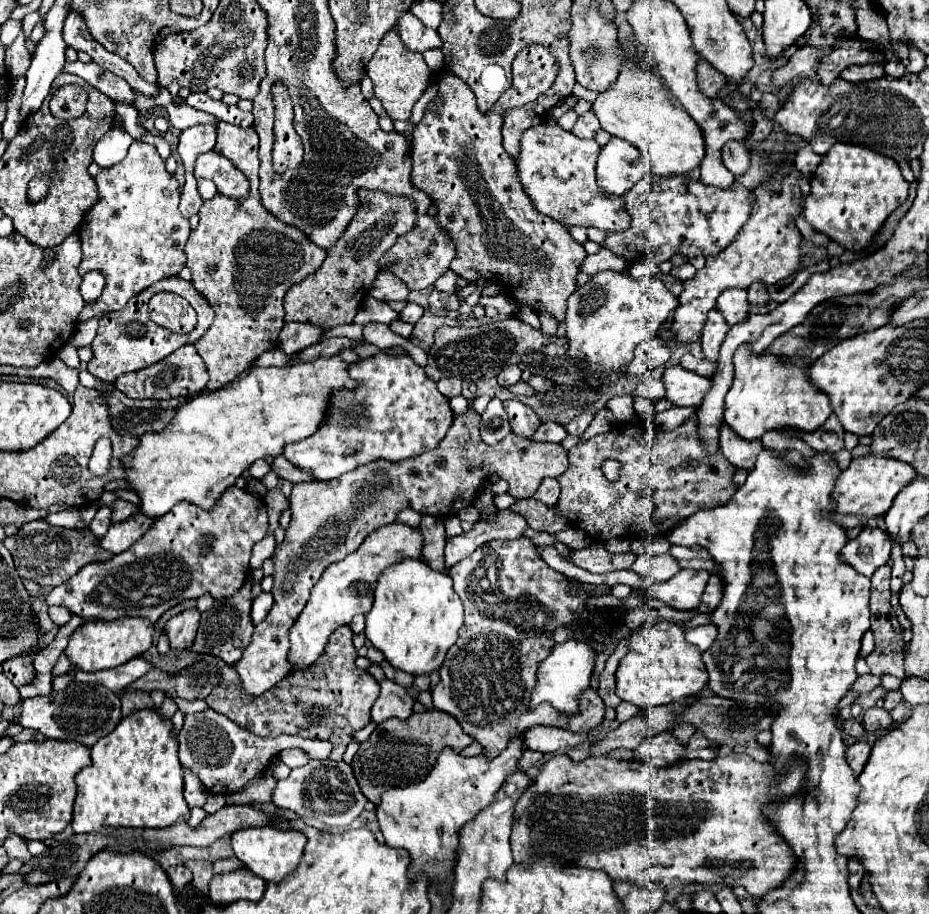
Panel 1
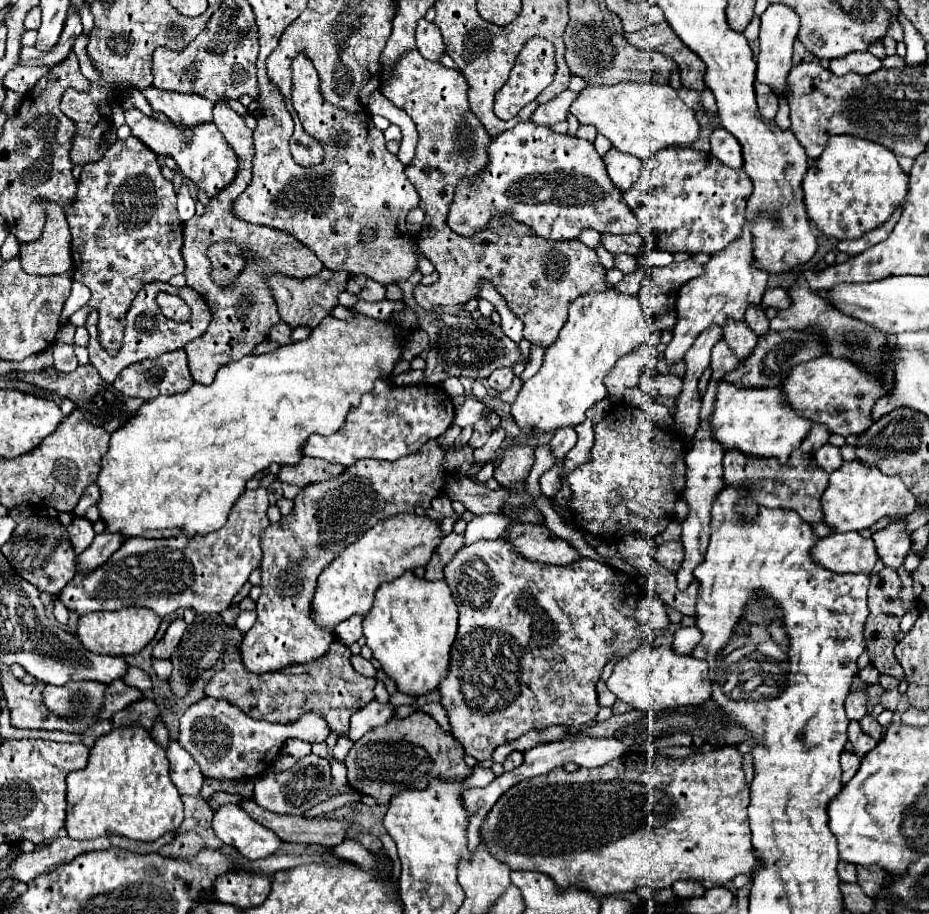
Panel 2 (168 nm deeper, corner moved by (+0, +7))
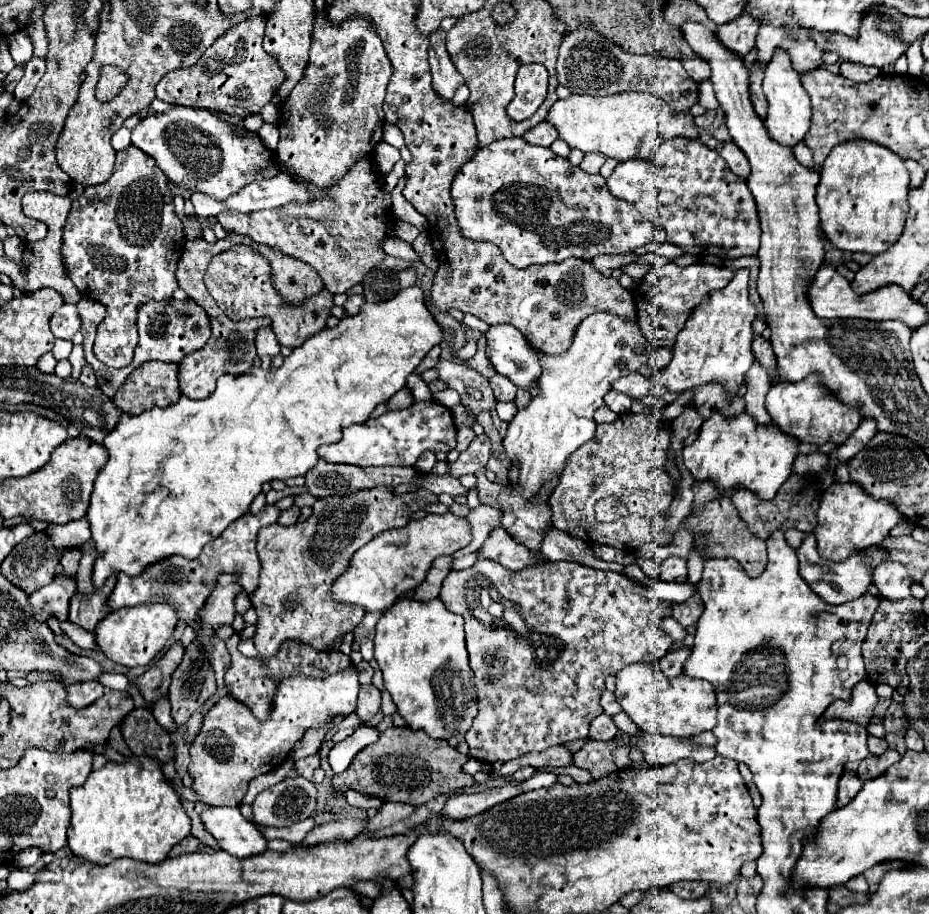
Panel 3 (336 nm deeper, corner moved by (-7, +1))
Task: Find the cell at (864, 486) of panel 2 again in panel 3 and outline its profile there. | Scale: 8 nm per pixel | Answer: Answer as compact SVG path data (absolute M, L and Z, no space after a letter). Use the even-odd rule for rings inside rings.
M853 480L845 484L831 484L821 498L821 508L817 512L819 524L815 530L815 538L819 544L819 552L821 556L825 556L825 560L841 562L853 550L863 550L885 540L885 536L889 536L889 530L903 518L905 516L901 516L897 506L893 506L889 500L877 500L865 494L861 484Z

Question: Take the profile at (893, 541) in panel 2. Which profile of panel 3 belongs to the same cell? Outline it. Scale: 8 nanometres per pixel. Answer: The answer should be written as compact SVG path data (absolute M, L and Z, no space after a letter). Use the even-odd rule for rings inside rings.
M883 560L873 572L873 584L877 584L881 598L897 600L911 596L909 570L905 564L897 564L897 560Z

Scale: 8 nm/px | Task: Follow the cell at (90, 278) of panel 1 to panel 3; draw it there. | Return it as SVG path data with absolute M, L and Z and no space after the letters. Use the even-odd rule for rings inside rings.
M77 304L61 306L51 318L51 330L55 338L71 340L79 328L81 328L81 316L77 316Z

